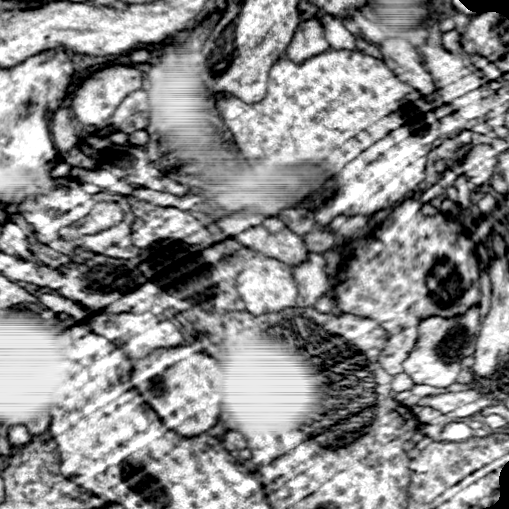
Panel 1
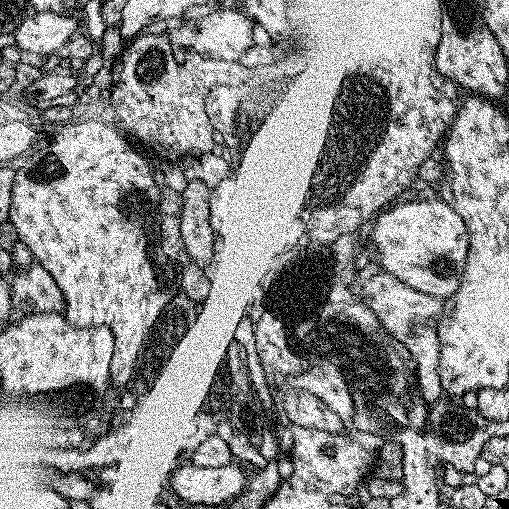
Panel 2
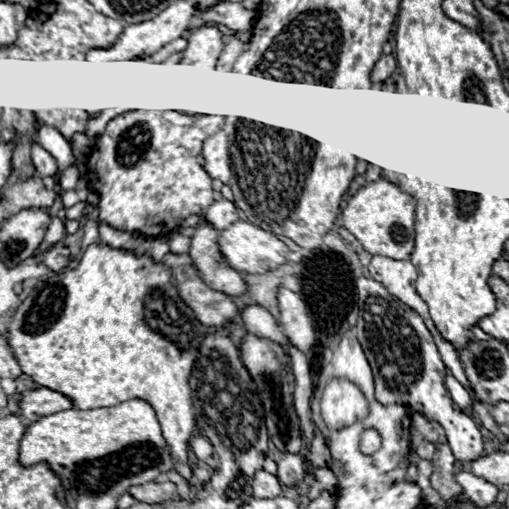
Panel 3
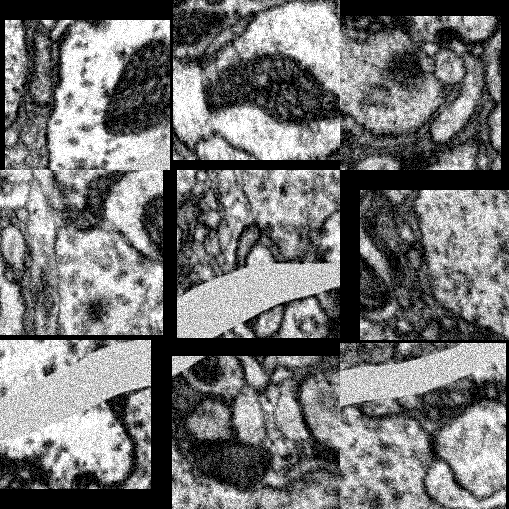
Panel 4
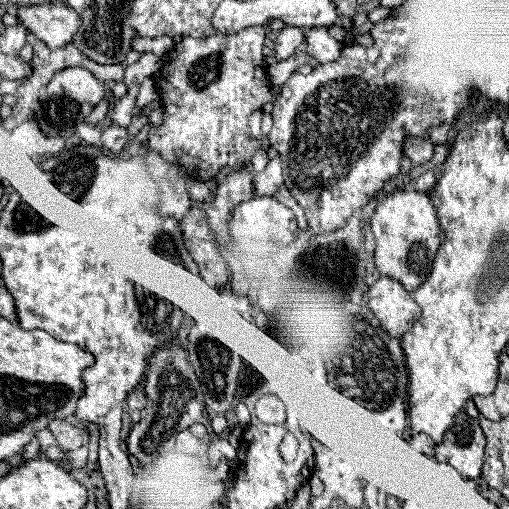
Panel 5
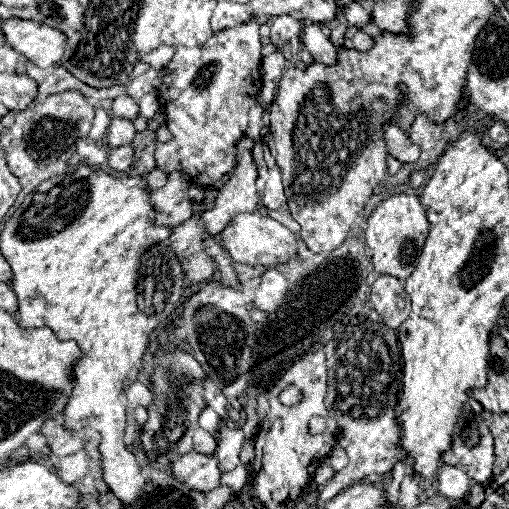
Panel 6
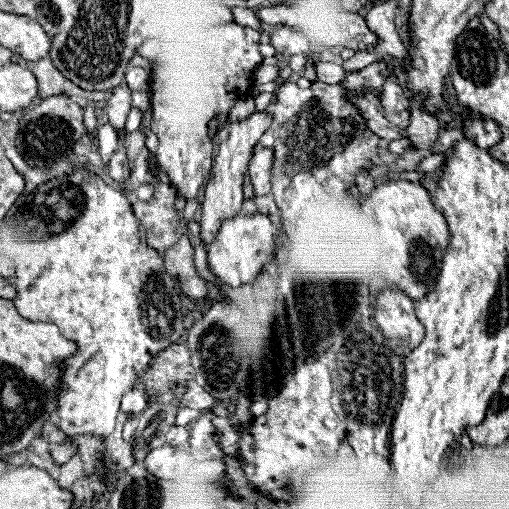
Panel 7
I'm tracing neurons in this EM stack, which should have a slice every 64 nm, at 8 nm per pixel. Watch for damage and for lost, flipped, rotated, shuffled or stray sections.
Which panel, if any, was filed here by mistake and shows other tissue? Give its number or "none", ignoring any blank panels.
4

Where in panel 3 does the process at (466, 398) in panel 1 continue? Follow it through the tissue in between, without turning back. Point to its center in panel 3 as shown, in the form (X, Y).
(233, 15)

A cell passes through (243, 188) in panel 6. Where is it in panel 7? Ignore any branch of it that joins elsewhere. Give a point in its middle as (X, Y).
(234, 147)

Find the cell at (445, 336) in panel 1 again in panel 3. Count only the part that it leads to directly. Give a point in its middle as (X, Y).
(206, 47)

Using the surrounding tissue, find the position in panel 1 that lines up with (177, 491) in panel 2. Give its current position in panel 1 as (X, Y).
(120, 67)

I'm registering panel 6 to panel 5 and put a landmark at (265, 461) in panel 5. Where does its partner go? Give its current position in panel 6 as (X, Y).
(285, 448)

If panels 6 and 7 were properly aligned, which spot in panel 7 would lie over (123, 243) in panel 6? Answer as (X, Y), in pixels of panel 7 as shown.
(123, 257)

